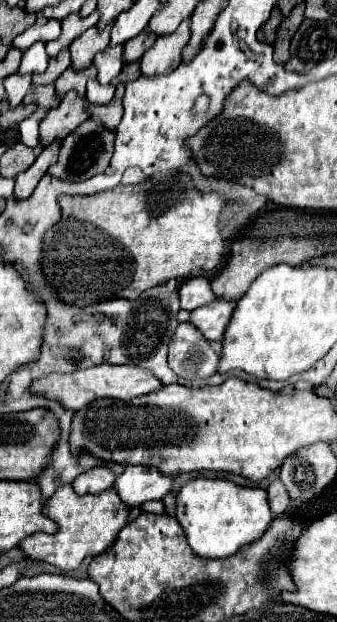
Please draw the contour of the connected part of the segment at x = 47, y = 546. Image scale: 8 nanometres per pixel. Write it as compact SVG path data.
M63 485L45 503L45 513L59 523L59 531L55 535L35 533L27 537L19 547L25 551L25 557L51 563L61 571L73 571L83 563L85 557L101 555L113 545L119 531L129 523L129 511L129 505L121 503L115 487L97 495L77 495L71 485Z

